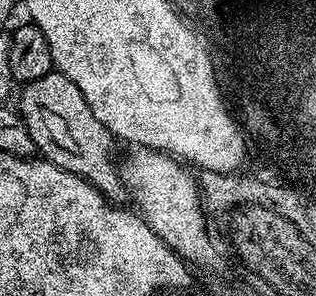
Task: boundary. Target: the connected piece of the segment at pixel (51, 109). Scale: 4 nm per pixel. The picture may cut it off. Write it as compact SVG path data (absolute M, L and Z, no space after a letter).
M59 72L26 82L20 90L19 113L27 124L27 132L31 132L31 140L40 157L87 180L106 196L122 193L119 162L113 159L113 133L95 120L95 112L91 112L87 100L83 100L83 92Z

